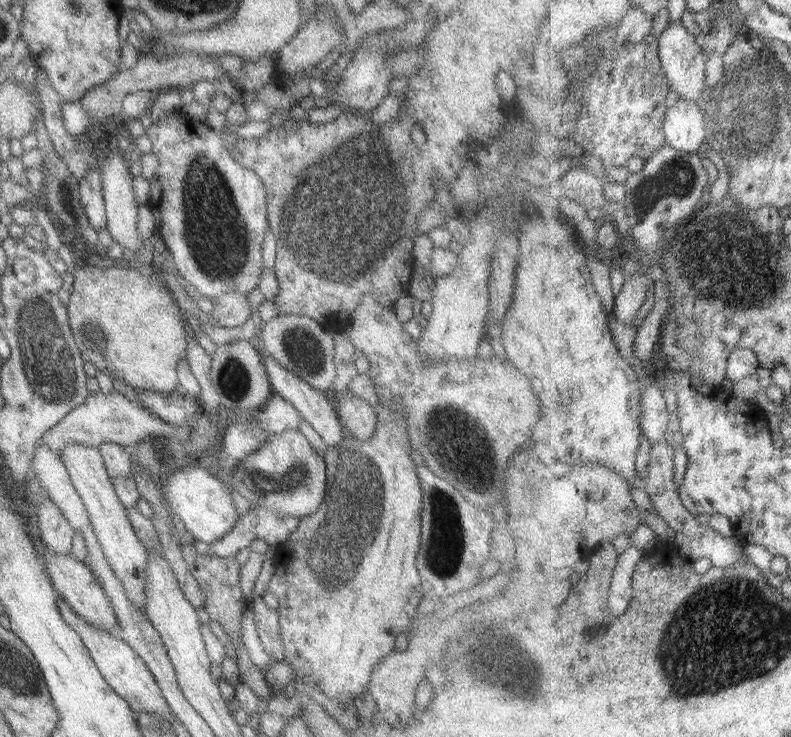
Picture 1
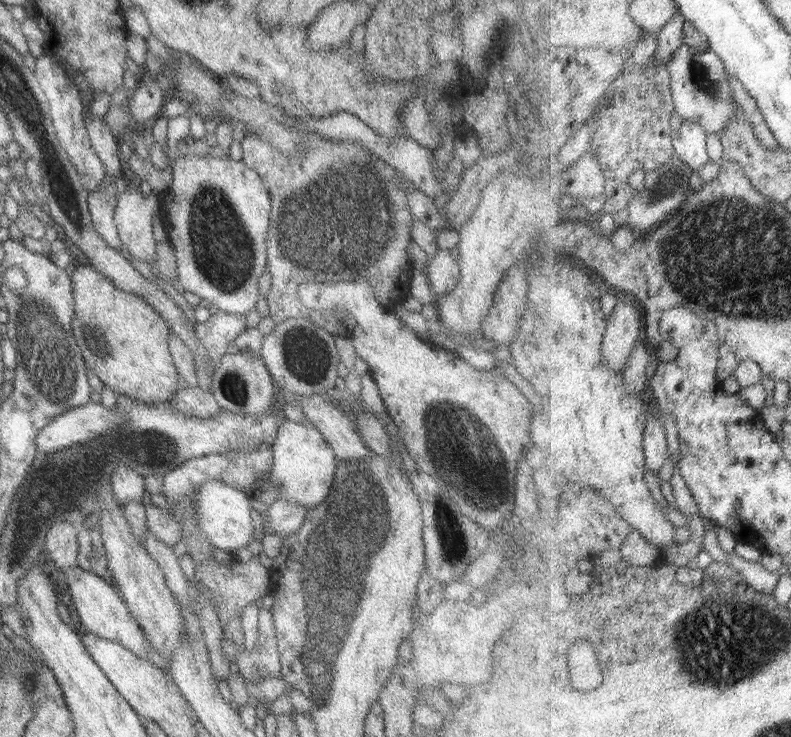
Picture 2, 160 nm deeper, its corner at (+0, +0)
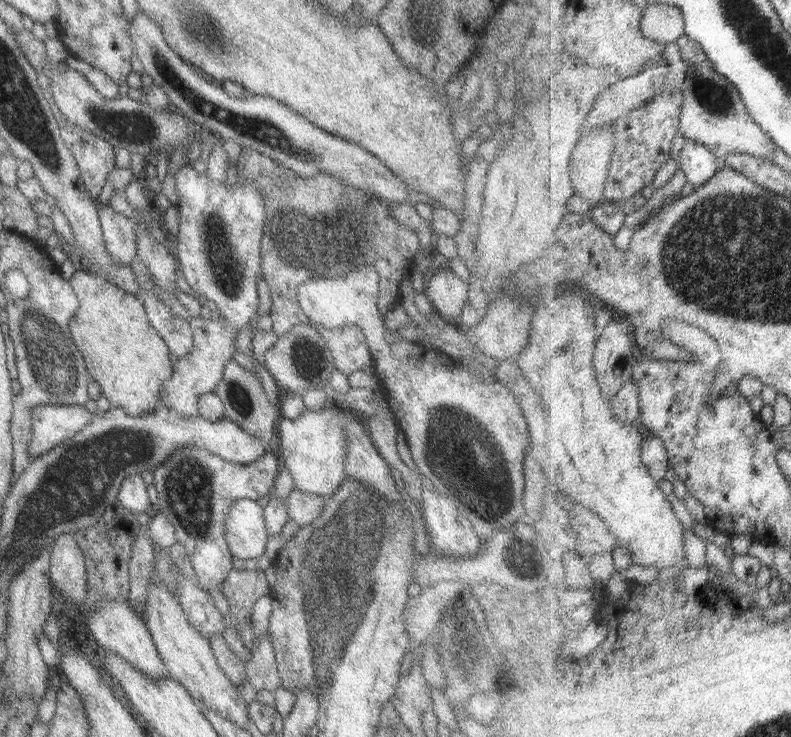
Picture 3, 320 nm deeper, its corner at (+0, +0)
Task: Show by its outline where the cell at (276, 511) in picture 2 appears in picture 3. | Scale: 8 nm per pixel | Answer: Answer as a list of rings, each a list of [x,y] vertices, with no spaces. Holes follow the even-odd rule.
[[[295,488],[292,489],[289,492],[288,496],[284,498],[285,504],[283,507],[287,509],[288,520],[295,521],[299,526],[313,522],[320,514],[322,514],[322,508],[326,497],[327,496],[322,497],[322,496],[307,494]]]

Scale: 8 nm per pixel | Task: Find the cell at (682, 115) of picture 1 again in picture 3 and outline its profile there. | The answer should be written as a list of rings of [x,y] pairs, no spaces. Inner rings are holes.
[[[686,140],[678,158],[682,172],[694,189],[712,180],[720,169],[716,155],[695,141]]]

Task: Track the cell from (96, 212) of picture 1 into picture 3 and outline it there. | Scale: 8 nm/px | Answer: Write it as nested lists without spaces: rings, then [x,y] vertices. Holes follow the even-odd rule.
[[[98,206],[98,223],[104,242],[105,251],[113,263],[129,265],[135,259],[136,228],[134,222],[109,207]]]

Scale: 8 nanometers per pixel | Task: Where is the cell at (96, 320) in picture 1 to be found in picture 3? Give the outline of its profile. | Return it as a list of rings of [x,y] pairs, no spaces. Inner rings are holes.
[[[90,269],[75,271],[68,279],[69,286],[78,300],[78,307],[69,321],[68,331],[72,343],[83,356],[89,380],[95,380],[101,396],[109,401],[110,408],[120,409],[131,417],[151,413],[159,404],[163,381],[172,373],[171,354],[154,328],[149,326],[142,302]]]

